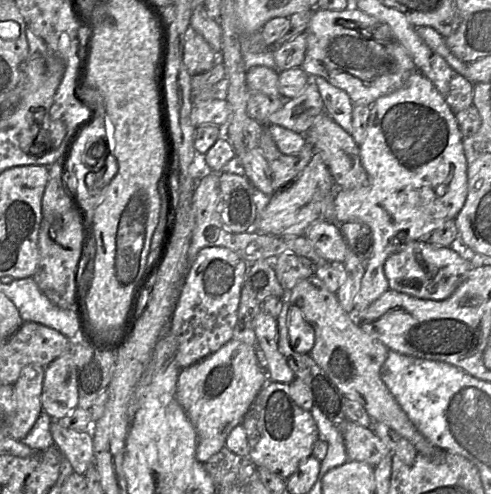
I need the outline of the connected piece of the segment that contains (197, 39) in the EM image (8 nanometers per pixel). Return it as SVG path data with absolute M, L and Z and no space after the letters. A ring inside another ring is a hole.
M190 31L183 47L183 63L191 76L210 70L218 60L208 42L198 33Z

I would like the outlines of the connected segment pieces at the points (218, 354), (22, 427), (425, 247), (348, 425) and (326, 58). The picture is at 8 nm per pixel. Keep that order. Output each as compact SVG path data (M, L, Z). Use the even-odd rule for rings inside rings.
M231 339L200 362L181 369L176 400L197 433L196 458L199 462L207 462L226 446L228 435L233 428L242 424L244 416L268 380L257 350L236 339Z
M38 364L25 366L14 384L16 409L9 438L22 441L43 411L41 396L45 368Z
M419 240L407 244L400 252L389 256L384 263L384 274L389 290L418 299L441 301L455 291L471 268L468 257L457 246L441 248Z
M348 419L341 425L341 434L349 460L376 466L382 459L392 454L370 428L360 426Z
M349 4L344 10L315 8L305 32L307 47L300 67L308 75L321 76L344 90L353 105L371 106L378 98L401 88L418 71L389 27L353 5ZM372 27L375 27L376 39L369 39L371 34L367 30Z

